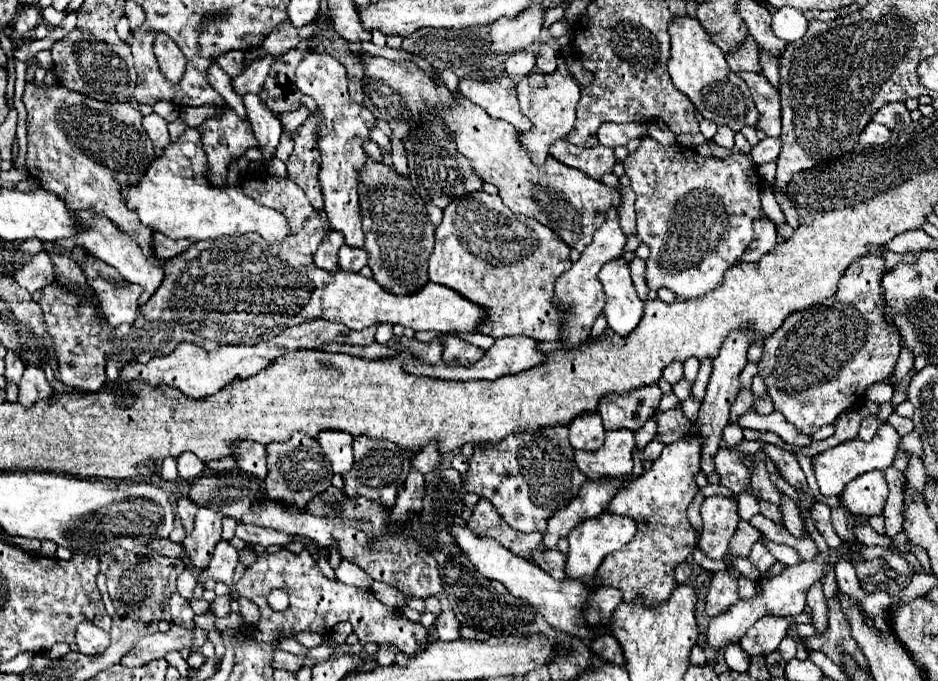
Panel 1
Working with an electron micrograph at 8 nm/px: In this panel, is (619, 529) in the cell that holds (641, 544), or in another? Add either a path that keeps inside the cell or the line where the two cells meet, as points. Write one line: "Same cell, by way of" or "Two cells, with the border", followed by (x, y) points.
Two cells, with the border (597, 584), (595, 576), (604, 557), (622, 549), (624, 545), (632, 541), (637, 531), (636, 522), (631, 517), (606, 512)

